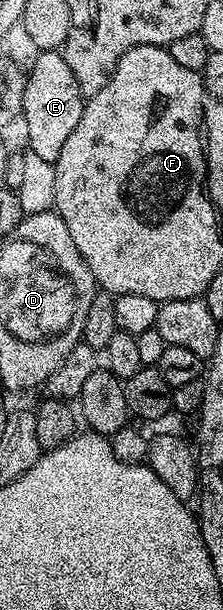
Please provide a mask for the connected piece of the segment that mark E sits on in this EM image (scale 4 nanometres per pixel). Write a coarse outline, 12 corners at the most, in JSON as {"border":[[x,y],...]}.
{"border":[[61,51],[25,73],[29,151],[53,164],[84,97]]}

